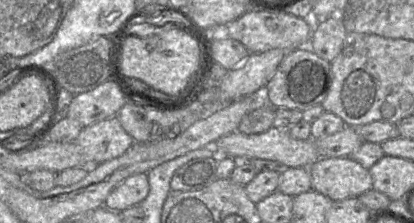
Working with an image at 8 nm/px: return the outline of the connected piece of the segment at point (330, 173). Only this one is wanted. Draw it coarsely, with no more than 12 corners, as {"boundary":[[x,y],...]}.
{"boundary":[[320,157],[312,190],[332,201],[373,188],[369,169],[351,157]]}

